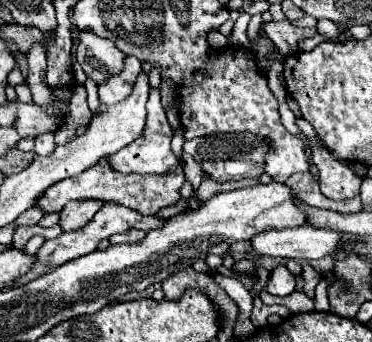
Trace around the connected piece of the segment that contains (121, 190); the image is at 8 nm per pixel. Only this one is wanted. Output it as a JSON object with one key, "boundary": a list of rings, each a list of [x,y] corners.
{"boundary":[[[100,160],[98,164],[94,164],[92,168],[84,170],[78,176],[72,178],[64,178],[60,182],[56,182],[54,186],[50,186],[44,196],[40,198],[38,206],[48,214],[48,212],[56,212],[62,210],[70,200],[78,200],[78,198],[100,198],[104,202],[116,202],[122,206],[128,206],[140,214],[156,214],[160,208],[164,206],[172,206],[176,204],[176,190],[180,190],[180,186],[184,184],[184,172],[166,172],[164,176],[136,176],[136,174],[120,174],[116,170],[112,170],[108,166],[106,160]]]}

